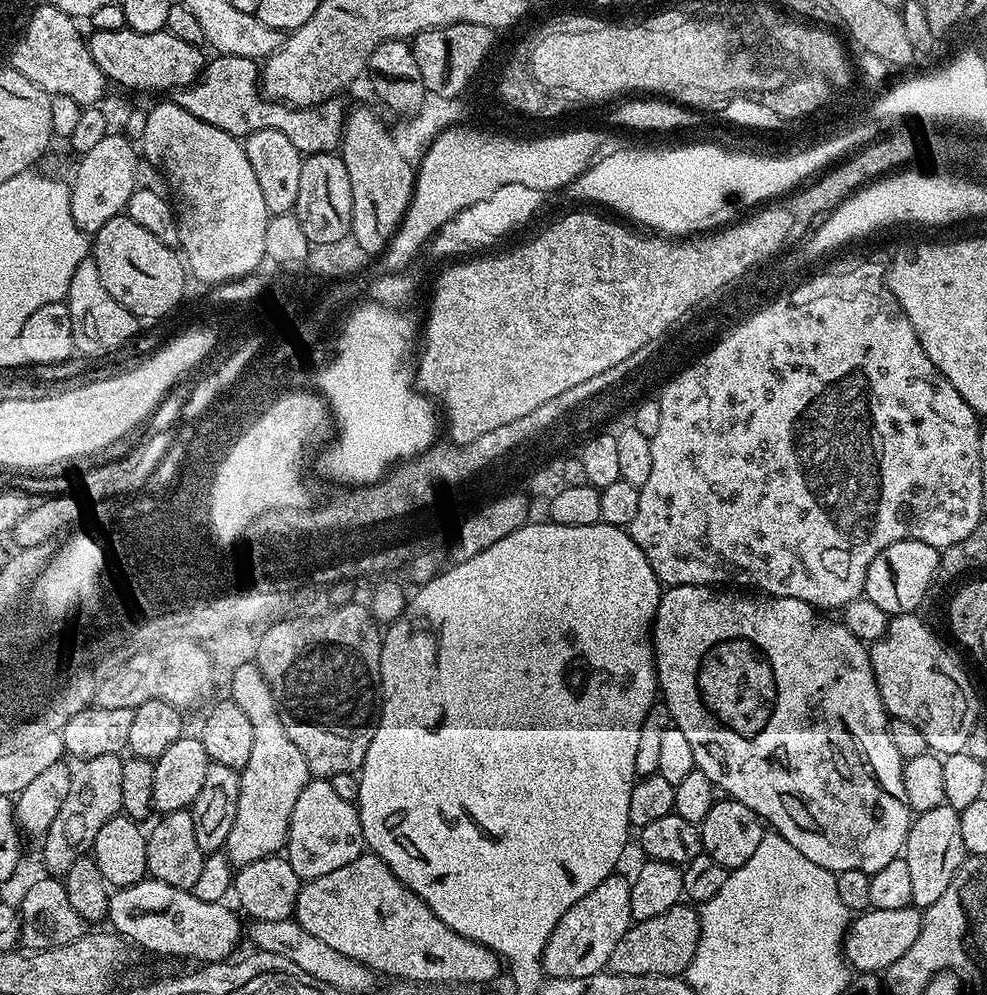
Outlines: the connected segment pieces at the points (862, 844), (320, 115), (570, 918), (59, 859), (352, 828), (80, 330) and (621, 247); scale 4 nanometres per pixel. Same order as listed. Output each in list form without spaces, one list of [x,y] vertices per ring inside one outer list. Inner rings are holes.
[[[703,584],[702,586],[668,586],[661,591],[660,601],[658,602],[658,610],[656,616],[652,620],[652,651],[654,653],[654,663],[656,665],[656,679],[658,681],[658,692],[662,697],[662,702],[668,707],[668,713],[672,716],[672,722],[675,728],[682,730],[682,734],[686,734],[686,742],[690,742],[690,746],[694,749],[694,762],[699,772],[706,774],[706,778],[710,778],[710,782],[715,784],[717,789],[725,797],[742,802],[742,806],[750,806],[750,810],[754,810],[756,815],[764,821],[765,825],[771,831],[776,832],[782,838],[786,838],[786,842],[790,842],[790,846],[795,846],[801,854],[810,858],[810,862],[822,866],[826,870],[837,873],[842,870],[862,870],[866,873],[877,872],[882,870],[882,866],[887,866],[890,862],[894,862],[904,851],[904,843],[908,837],[908,827],[912,825],[914,813],[906,802],[906,790],[902,786],[902,770],[904,769],[904,759],[898,754],[897,747],[891,741],[888,733],[888,723],[890,717],[888,711],[884,709],[882,702],[882,694],[876,685],[876,678],[872,673],[872,663],[868,657],[869,649],[866,647],[865,641],[860,640],[854,634],[850,634],[850,630],[839,619],[827,620],[827,615],[821,614],[812,605],[802,602],[798,598],[786,598],[785,596],[767,596],[764,594],[748,594],[752,596],[735,596],[734,593],[728,592],[732,590],[721,590],[716,586]]]
[[[213,55],[205,63],[204,71],[200,73],[197,80],[189,84],[187,88],[181,88],[175,93],[174,101],[183,110],[194,114],[196,118],[237,138],[254,134],[254,130],[282,130],[282,134],[286,134],[286,138],[290,138],[290,142],[294,142],[294,146],[302,154],[332,152],[339,149],[344,135],[346,108],[339,104],[339,99],[324,100],[312,108],[293,108],[290,104],[281,104],[279,100],[269,100],[262,91],[261,69],[258,67],[257,61],[250,58]]]
[[[620,874],[608,876],[586,898],[578,898],[562,918],[558,918],[558,926],[550,934],[544,947],[540,961],[548,978],[586,978],[608,968],[610,954],[614,954],[614,946],[622,942],[622,934],[626,934],[634,921],[630,910],[631,883],[623,880]]]
[[[102,754],[99,758],[81,760],[72,768],[70,794],[66,794],[62,810],[54,814],[54,822],[50,822],[47,832],[42,836],[44,864],[52,871],[49,873],[68,873],[78,858],[91,853],[94,838],[98,838],[98,830],[102,830],[110,818],[121,815],[123,765],[124,760],[119,755]]]
[[[309,779],[302,794],[298,794],[298,802],[294,802],[294,814],[290,814],[286,859],[294,866],[294,874],[301,882],[322,878],[322,874],[354,862],[365,848],[359,807],[345,802],[334,790],[331,779]]]
[[[91,258],[78,262],[74,278],[70,278],[66,303],[72,319],[72,334],[77,345],[81,349],[85,348],[85,353],[112,352],[115,348],[122,347],[142,327],[141,321],[133,312],[126,310],[126,306],[114,302],[114,298],[110,298],[110,290],[102,286],[102,278],[98,278],[98,266]]]
[[[572,212],[569,216],[562,217],[557,224],[550,225],[537,240],[532,240],[529,244],[506,253],[505,256],[492,256],[489,260],[472,260],[469,264],[456,264],[441,274],[440,281],[436,284],[436,293],[432,296],[432,309],[429,312],[427,309],[426,323],[422,328],[424,353],[419,353],[415,379],[419,387],[433,401],[438,402],[440,408],[444,407],[444,412],[448,415],[448,432],[452,435],[451,443],[463,445],[473,442],[480,434],[493,430],[496,426],[503,426],[514,418],[530,414],[532,410],[537,409],[550,398],[557,397],[570,386],[593,378],[602,370],[622,362],[634,351],[646,346],[647,338],[656,336],[656,333],[660,332],[664,325],[668,325],[677,313],[684,312],[684,308],[688,308],[689,305],[697,304],[717,285],[729,280],[729,277],[736,276],[741,269],[756,268],[763,256],[775,257],[776,244],[783,239],[784,232],[788,231],[788,223],[788,216],[784,215],[784,212],[766,212],[763,215],[754,214],[748,219],[741,219],[731,226],[701,234],[696,239],[670,242],[662,241],[652,234],[648,234],[648,237],[639,236],[638,233],[631,232],[631,230],[636,231],[631,227],[623,228],[622,225],[615,224],[604,216],[595,216],[592,212]]]

